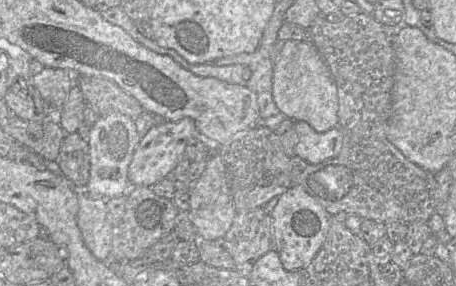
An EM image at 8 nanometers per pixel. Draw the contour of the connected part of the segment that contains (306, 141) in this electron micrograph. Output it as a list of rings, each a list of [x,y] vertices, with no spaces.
[[[295,121],[295,130],[295,155],[310,164],[335,158],[341,151],[343,135],[339,126],[326,132],[316,132],[307,122]]]

